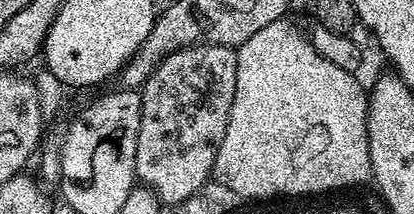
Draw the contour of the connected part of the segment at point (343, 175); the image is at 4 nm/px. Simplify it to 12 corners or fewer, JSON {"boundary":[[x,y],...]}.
{"boundary":[[289,18],[237,49],[216,183],[368,185],[369,97]]}

